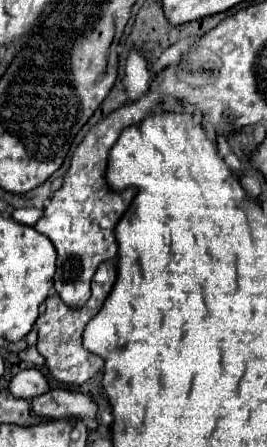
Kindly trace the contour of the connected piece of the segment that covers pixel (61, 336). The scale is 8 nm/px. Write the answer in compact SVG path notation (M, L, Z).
M103 262L93 276L91 298L81 308L71 308L71 306L63 304L63 300L59 300L57 294L47 298L45 314L37 318L37 326L39 326L37 350L45 356L47 368L53 374L55 380L65 382L65 384L83 384L103 368L103 358L85 350L83 344L81 344L81 336L83 336L87 322L101 310L105 298L109 296L111 288L115 284L115 280L117 280L117 266L111 264L111 262Z

